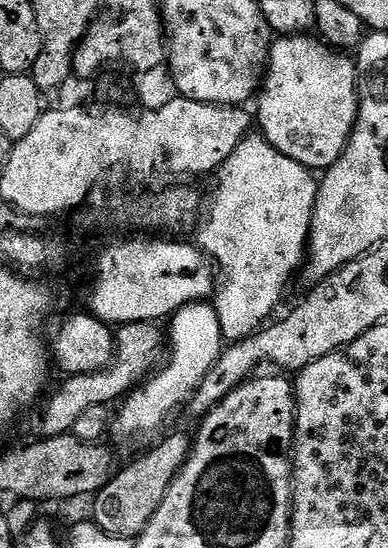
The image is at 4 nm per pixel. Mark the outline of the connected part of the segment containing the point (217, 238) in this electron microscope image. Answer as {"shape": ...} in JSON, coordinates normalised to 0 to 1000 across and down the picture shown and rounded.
{"shape":[[[686,274],[652,277],[647,290],[598,286],[564,307],[564,336],[513,414],[508,449],[562,489],[549,558],[588,628],[657,609],[711,573],[706,568],[750,516],[750,500],[784,485],[791,440],[802,432],[802,398],[822,350],[814,321],[765,294],[732,286],[722,276]]]}

